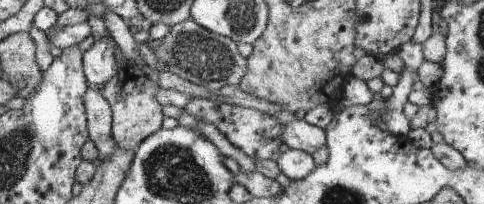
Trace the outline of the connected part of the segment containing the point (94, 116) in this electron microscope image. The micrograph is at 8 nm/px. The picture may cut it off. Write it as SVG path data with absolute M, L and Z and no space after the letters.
M88 86L83 99L85 101L89 139L96 144L99 153L96 161L96 165L98 165L98 163L109 158L118 147L111 132L113 111L101 92L90 86Z

